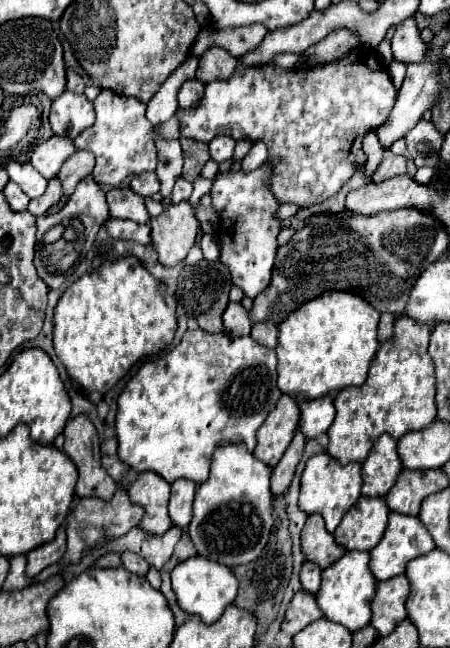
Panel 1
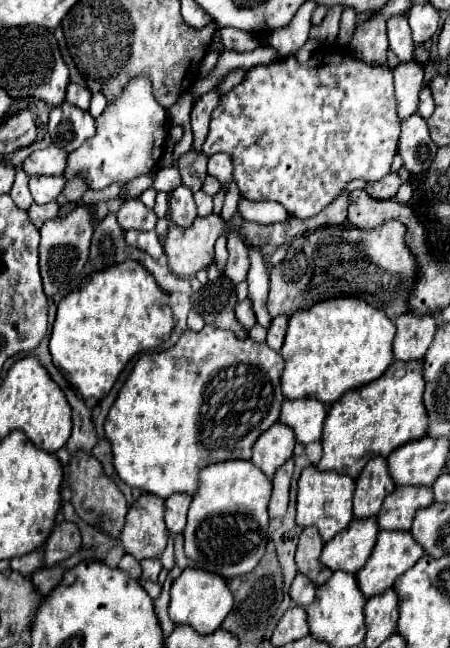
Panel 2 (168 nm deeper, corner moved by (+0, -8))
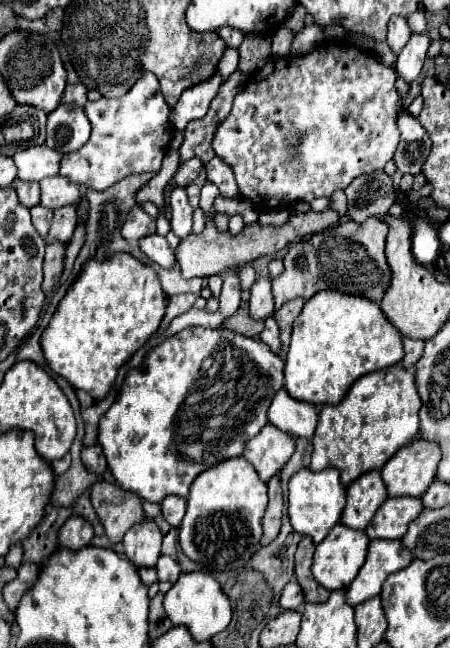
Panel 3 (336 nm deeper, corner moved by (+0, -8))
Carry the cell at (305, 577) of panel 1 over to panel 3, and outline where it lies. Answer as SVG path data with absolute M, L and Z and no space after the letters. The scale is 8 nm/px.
M292 580L280 596L280 606L284 610L300 610L304 604L304 592L300 588L300 584L296 584L296 580Z

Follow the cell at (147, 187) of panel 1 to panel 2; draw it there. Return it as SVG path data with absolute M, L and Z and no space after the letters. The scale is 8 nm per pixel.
M176 166L170 168L160 168L154 180L154 190L164 190L164 192L172 192L174 188L178 188L182 184L180 172Z

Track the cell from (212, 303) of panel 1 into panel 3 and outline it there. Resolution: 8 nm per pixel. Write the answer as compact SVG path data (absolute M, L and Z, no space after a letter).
M242 302L240 308L230 318L226 318L222 322L222 326L230 328L232 332L240 332L240 334L244 334L248 338L254 338L254 336L258 336L262 332L264 322L262 320L252 320L250 314L248 314L248 304Z

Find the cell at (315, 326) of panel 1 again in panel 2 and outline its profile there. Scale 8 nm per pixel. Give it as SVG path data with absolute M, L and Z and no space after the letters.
M332 298L324 300L320 304L314 304L312 308L298 310L290 316L288 322L288 334L284 340L284 346L280 354L284 356L284 370L282 370L282 392L286 398L316 398L322 404L332 404L338 400L340 394L364 386L378 376L384 374L384 370L394 362L394 344L396 336L396 324L378 308L372 308L364 300L358 298Z

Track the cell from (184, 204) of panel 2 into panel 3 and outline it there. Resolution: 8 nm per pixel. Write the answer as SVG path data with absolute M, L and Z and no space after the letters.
M174 186L170 192L170 224L178 238L184 238L192 232L192 206L188 202L186 190L178 186Z

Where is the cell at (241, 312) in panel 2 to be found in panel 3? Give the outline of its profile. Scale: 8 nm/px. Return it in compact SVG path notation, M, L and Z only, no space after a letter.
M258 278L250 288L250 316L254 320L264 320L274 312L274 300L270 292L270 278Z

